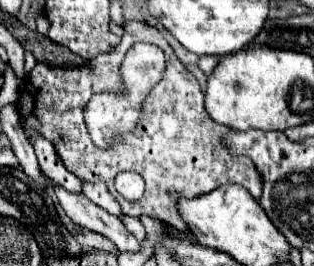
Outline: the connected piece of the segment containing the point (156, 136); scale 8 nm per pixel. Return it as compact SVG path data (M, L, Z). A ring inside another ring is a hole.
M126 21L124 31L126 33L122 37L122 43L116 47L114 53L102 53L94 59L88 59L86 67L82 69L50 69L44 63L36 63L28 79L28 95L32 95L34 99L34 109L28 115L24 115L22 121L54 143L58 157L64 161L70 173L86 181L104 181L108 191L120 203L124 215L132 217L148 215L184 231L186 223L180 219L176 211L176 201L182 195L196 197L202 193L210 193L220 185L236 183L248 189L254 195L254 199L260 199L262 179L256 171L256 165L252 163L250 157L232 155L226 149L222 139L234 129L222 127L214 123L210 115L206 115L204 93L196 77L190 71L186 71L186 67L178 61L164 35L156 27L140 21ZM138 41L154 43L164 49L166 53L164 79L146 97L142 123L136 129L136 133L124 137L112 149L100 151L90 141L82 109L94 93L104 93L114 87L116 79L120 77L120 63L126 51ZM120 171L136 171L144 177L146 191L140 201L130 203L114 189L114 179Z

